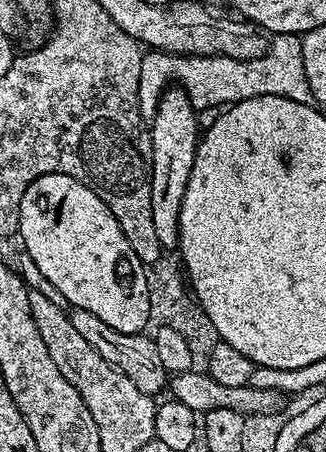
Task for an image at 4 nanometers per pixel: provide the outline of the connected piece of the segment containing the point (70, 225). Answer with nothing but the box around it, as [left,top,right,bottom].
[18,174,151,334]

